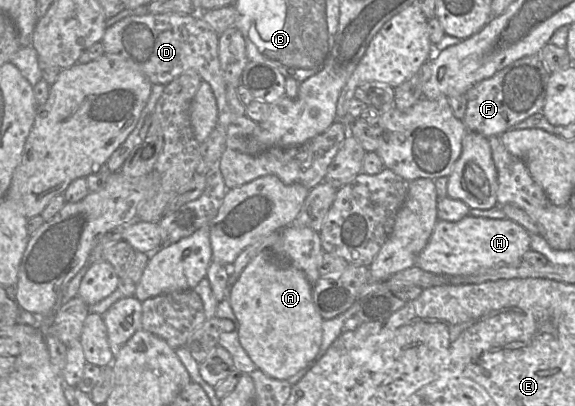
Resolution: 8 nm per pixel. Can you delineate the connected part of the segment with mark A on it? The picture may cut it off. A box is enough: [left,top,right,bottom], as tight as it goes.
[226,252,324,380]

